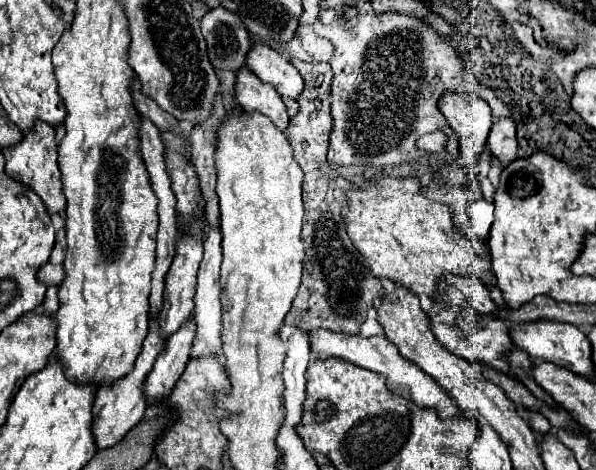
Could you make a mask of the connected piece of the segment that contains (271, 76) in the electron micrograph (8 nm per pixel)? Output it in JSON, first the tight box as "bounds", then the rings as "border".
{"bounds":[245,43,303,99],"border":[[[253,43],[251,51],[247,53],[245,67],[255,73],[263,83],[269,83],[277,89],[277,93],[297,99],[303,89],[303,79],[299,71],[281,57],[279,51],[265,43]]]}

